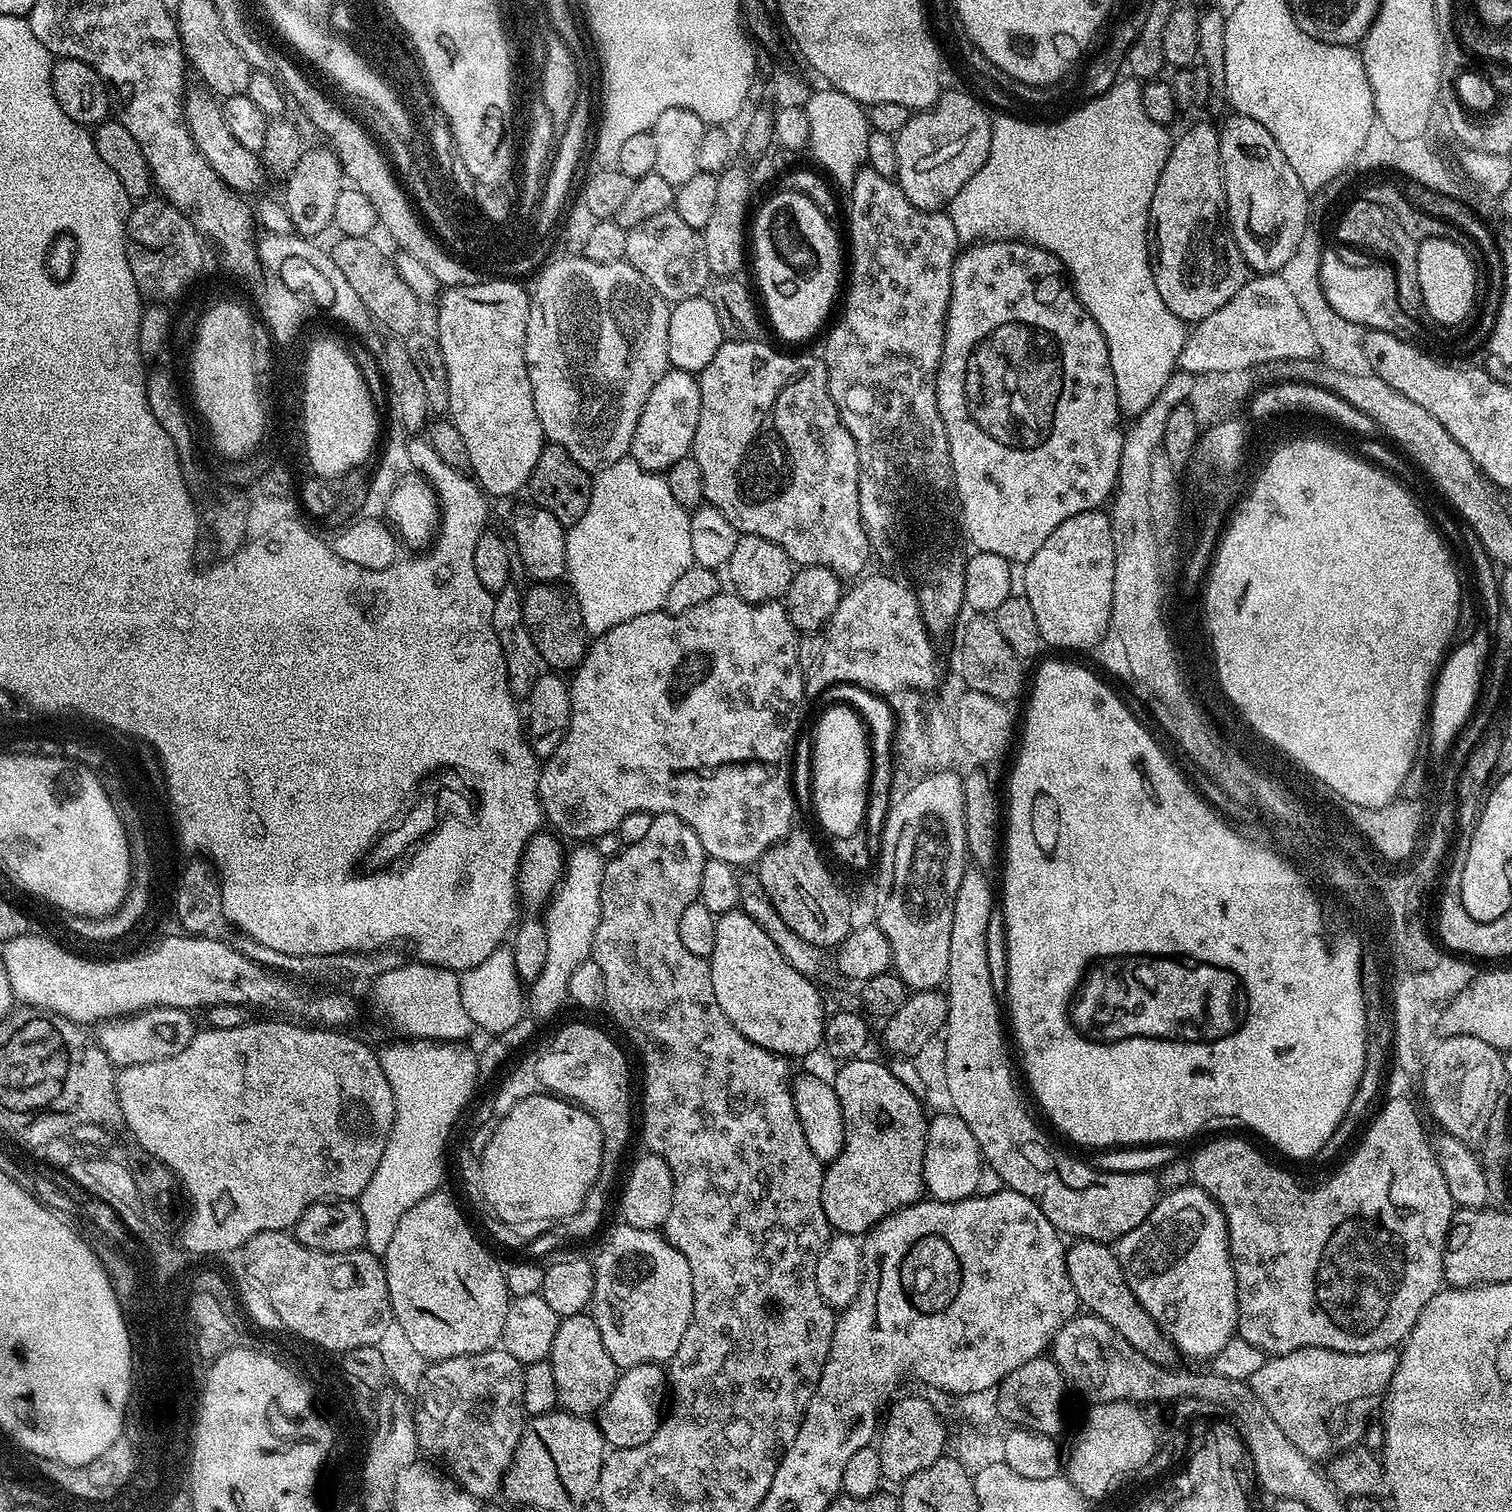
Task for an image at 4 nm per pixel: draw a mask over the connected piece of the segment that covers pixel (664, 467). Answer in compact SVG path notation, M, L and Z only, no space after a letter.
M669 370L664 377L650 390L650 398L646 398L646 406L642 406L642 414L638 418L638 426L634 430L631 459L636 460L647 472L667 473L678 458L686 458L692 450L694 430L698 430L698 414L700 413L700 381L693 373Z

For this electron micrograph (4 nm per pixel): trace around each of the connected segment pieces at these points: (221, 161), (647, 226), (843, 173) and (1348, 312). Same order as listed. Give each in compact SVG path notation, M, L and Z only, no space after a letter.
M197 86L184 97L184 121L192 132L196 148L210 162L210 166L229 188L240 194L249 194L260 184L262 160L257 153L246 150L234 134L230 134L230 126L226 126L226 118L221 101L209 89Z
M674 210L654 214L654 218L642 222L637 228L627 229L624 260L669 302L699 296L710 284L703 235L697 229L686 226Z
M831 86L825 87L825 89L825 92L813 91L807 104L803 106L808 119L810 152L816 155L821 164L819 167L837 185L840 183L844 190L848 190L856 181L856 174L860 171L862 161L867 155L869 117L857 100L851 100L846 94L836 91Z
M1326 250L1321 256L1320 284L1330 306L1351 324L1359 324L1364 330L1396 334L1401 331L1400 323L1405 323L1406 317L1400 309L1400 299L1396 297L1393 269L1383 267L1379 268L1376 264L1351 264L1338 253Z

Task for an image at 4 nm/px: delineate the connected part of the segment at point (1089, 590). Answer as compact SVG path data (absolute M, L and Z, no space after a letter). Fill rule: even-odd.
M1104 510L1083 512L1074 518L1066 518L1046 542L1042 550L1034 554L1023 565L1024 588L1022 594L1034 610L1038 630L1042 630L1045 645L1056 648L1077 648L1084 650L1086 641L1096 637L1096 632L1104 628L1104 612L1108 612L1108 592L1112 592L1112 561L1114 560L1115 536L1112 521Z

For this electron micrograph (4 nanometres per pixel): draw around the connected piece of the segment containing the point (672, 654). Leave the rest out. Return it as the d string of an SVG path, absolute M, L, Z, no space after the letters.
M735 594L715 596L714 598L710 598L710 602L702 602L702 606L694 606L690 610L683 612L681 616L672 616L670 620L672 625L669 628L664 628L664 619L666 619L666 616L663 611L638 614L638 618L630 618L626 622L622 622L618 626L606 630L606 634L597 636L591 641L590 647L584 653L583 660L580 661L578 667L575 669L574 675L576 677L571 677L570 680L568 697L572 699L572 713L570 714L568 729L558 746L558 750L554 750L554 754L543 761L540 769L540 781L536 784L536 795L540 797L540 808L544 811L544 819L549 825L553 824L556 828L565 828L576 839L576 842L592 842L608 833L615 833L619 829L620 823L627 816L635 812L651 812L653 814L658 812L672 812L678 818L682 818L682 822L686 822L686 826L690 826L700 835L700 841L702 842L704 851L711 859L713 856L716 860L725 860L723 863L728 866L741 866L740 864L755 865L759 861L760 855L768 847L783 840L794 828L792 819L796 816L796 800L792 797L792 747L795 746L796 735L800 732L800 715L804 712L804 700L806 701L806 676L801 669L800 663L798 662L798 654L796 653L798 633L792 627L783 603L747 604Z

